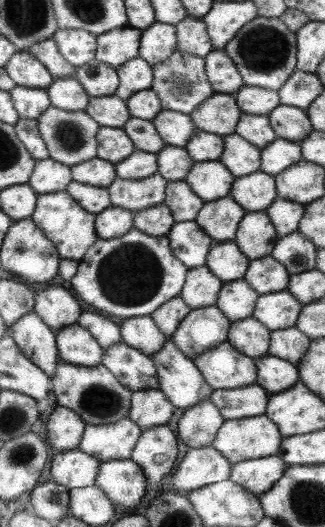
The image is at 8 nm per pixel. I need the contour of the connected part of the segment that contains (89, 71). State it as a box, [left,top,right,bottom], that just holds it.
[74,59,118,97]

